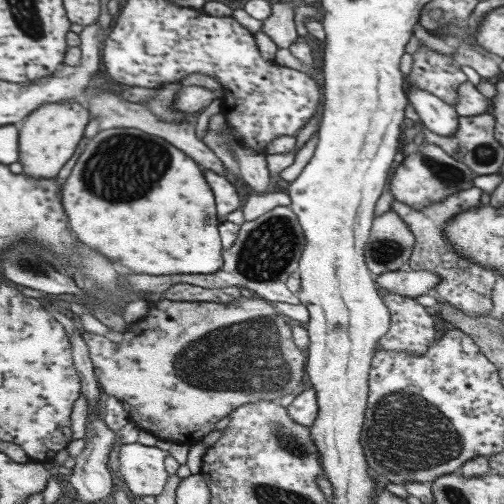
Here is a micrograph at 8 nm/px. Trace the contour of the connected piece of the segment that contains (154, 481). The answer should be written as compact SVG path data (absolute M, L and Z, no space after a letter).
M134 442L121 447L119 476L129 486L133 496L159 496L165 491L169 472L165 470L165 458L169 452L157 446L145 446Z

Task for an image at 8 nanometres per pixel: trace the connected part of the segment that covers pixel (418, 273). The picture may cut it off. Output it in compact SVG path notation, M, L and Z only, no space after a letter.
M407 267L377 275L377 285L382 292L400 294L415 298L422 294L432 293L439 282L439 275L429 270L411 270Z

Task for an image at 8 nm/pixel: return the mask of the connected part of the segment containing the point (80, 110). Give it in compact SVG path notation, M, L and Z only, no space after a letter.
M81 99L45 103L28 115L20 129L20 162L29 176L51 178L73 158L85 128L92 119L91 111Z

